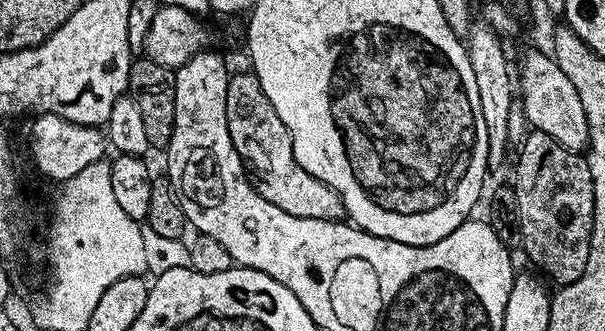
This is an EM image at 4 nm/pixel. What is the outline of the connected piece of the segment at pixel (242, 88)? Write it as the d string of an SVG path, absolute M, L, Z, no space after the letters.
M253 72L246 73L232 73L228 77L225 120L229 128L229 140L233 140L233 148L243 162L243 170L252 188L265 196L269 204L277 204L281 212L289 212L289 216L301 216L305 220L340 221L345 214L341 196L317 180L317 176L309 176L309 172L297 164L289 128L281 124L281 116L277 116L273 104L269 104L269 96L265 96L261 80L257 80Z

